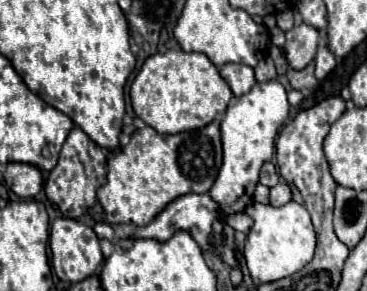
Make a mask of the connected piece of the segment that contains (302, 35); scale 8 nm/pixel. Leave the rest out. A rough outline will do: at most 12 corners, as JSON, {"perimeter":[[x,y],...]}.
{"perimeter":[[304,22],[288,30],[284,54],[294,70],[314,60],[318,30]]}

